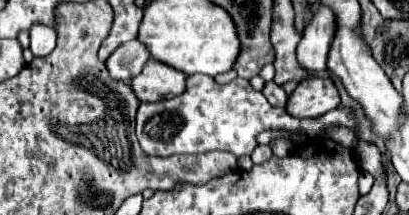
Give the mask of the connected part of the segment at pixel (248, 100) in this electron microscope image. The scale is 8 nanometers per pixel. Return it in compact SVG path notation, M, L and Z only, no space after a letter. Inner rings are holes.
M190 75L188 87L182 95L156 101L140 103L136 115L136 137L146 155L170 157L176 153L208 153L208 151L230 151L236 157L250 155L256 147L256 135L266 129L304 129L312 139L326 125L344 125L354 129L352 109L334 109L318 119L296 119L286 109L272 107L260 91L254 91L246 79L236 77L226 85L218 85L212 77Z

